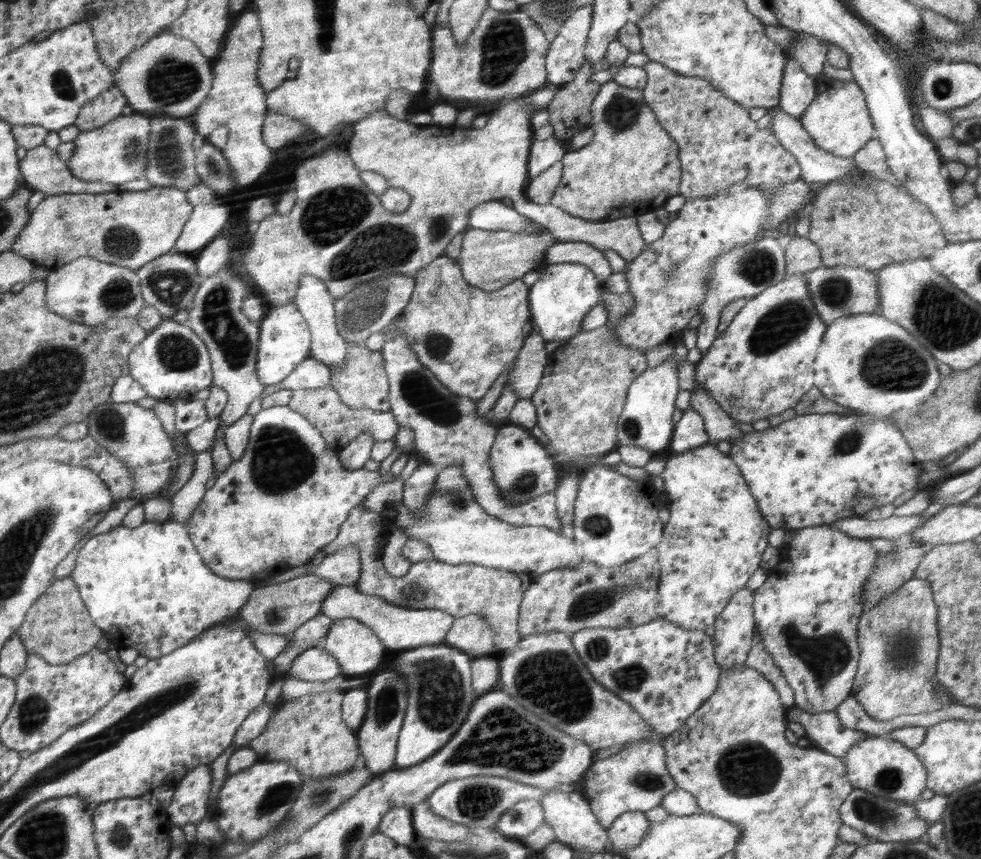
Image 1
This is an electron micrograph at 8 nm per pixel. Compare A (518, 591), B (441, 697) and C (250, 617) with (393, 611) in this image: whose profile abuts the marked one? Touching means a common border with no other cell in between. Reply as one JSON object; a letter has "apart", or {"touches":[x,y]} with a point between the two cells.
{"A":{"touches":[402,605]},"B":{"touches":[419,645]},"C":{"touches":[324,596]}}

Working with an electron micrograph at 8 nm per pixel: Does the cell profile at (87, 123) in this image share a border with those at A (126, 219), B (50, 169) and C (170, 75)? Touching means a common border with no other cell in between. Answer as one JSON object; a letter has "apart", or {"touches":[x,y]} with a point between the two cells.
{"A":"apart","B":"apart","C":{"touches":[122,93]}}

